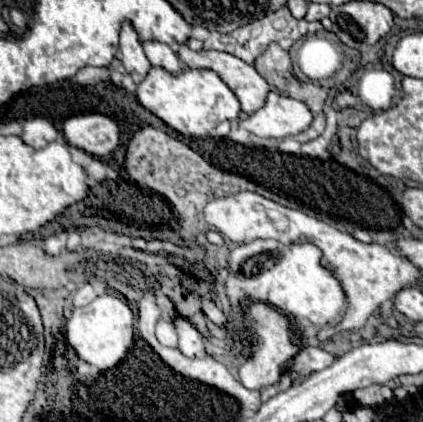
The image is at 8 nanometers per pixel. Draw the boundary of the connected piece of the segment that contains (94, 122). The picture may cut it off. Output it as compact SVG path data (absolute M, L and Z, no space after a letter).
M103 114L71 116L63 124L63 134L71 146L99 158L111 154L119 144L119 126Z

